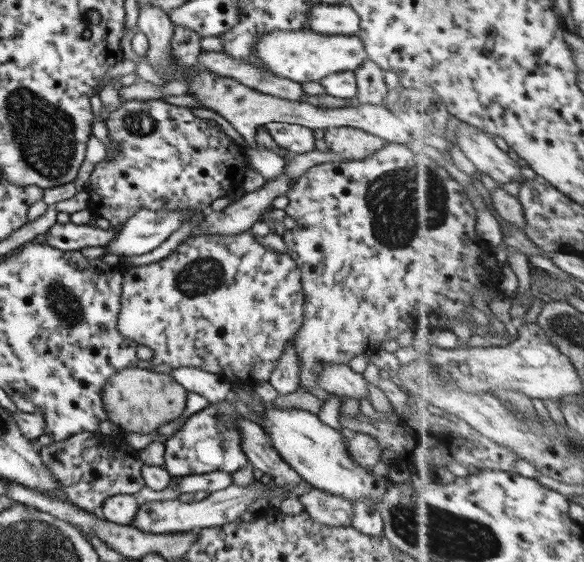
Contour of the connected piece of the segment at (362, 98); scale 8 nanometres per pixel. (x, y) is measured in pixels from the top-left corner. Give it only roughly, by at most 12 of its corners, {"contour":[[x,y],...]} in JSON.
{"contour":[[369,58],[354,71],[359,104],[396,104],[384,69]]}

